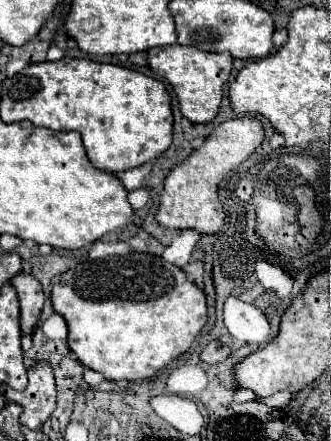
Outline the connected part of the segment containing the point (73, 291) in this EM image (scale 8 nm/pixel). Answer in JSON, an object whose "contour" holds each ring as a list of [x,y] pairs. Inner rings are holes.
{"contour":[[[149,253],[113,255],[97,261],[77,263],[61,275],[61,281],[51,291],[53,309],[67,321],[67,345],[75,357],[93,371],[99,371],[109,381],[141,381],[163,369],[175,357],[183,355],[207,323],[205,293],[187,279],[187,275]]]}

